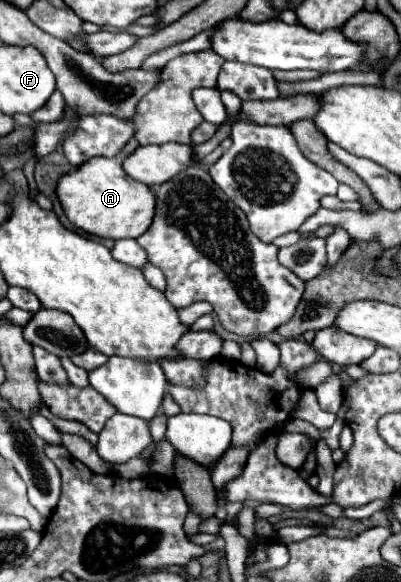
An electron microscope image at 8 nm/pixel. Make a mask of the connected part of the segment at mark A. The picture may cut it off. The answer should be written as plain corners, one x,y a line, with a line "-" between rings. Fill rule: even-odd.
132,138
124,146
124,152
120,152
120,156
114,156
112,160
108,158
88,160
88,164
80,168
80,172
76,172
74,168
70,174
60,178
58,198
64,206
68,220
74,226
98,238
112,238
112,240
138,238
150,228
156,212
156,194
150,190
150,186
132,180
122,168
124,158
128,158
128,154
132,154
138,146
140,144

